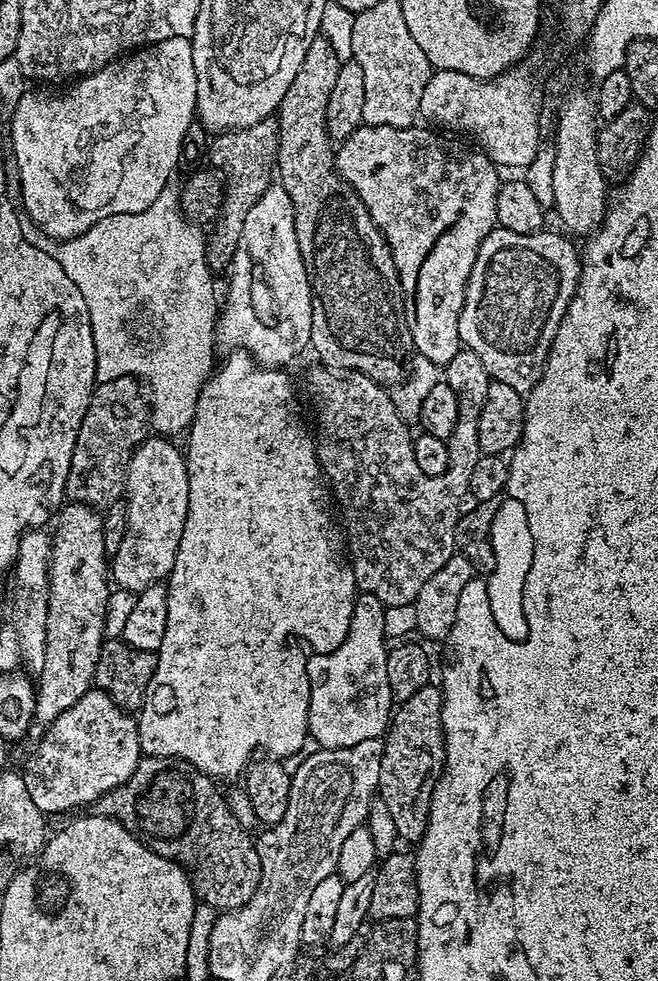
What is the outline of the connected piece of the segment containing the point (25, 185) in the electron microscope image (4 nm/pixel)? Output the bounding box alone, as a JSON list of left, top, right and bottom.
[10,36,196,242]

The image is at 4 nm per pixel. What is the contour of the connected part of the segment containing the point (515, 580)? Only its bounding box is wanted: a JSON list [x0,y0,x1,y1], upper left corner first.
[485,497,534,641]

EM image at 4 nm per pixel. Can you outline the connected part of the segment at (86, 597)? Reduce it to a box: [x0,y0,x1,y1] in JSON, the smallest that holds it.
[30,502,110,737]

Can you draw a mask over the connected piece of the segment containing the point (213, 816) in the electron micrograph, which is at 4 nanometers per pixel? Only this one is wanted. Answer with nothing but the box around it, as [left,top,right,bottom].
[98,754,260,913]

